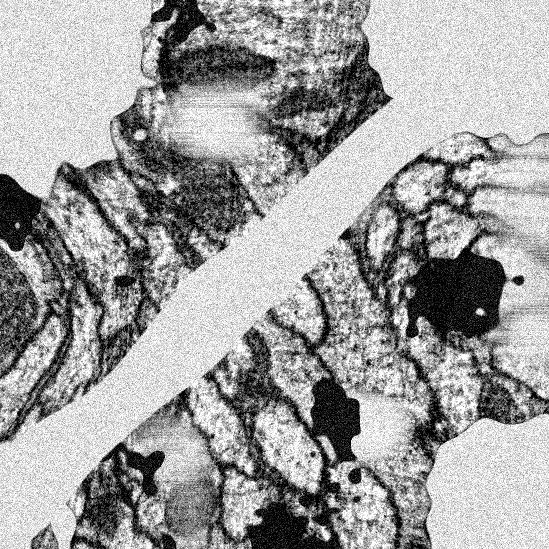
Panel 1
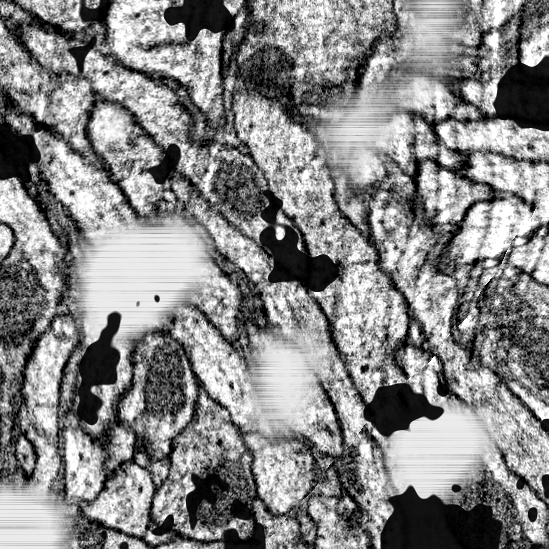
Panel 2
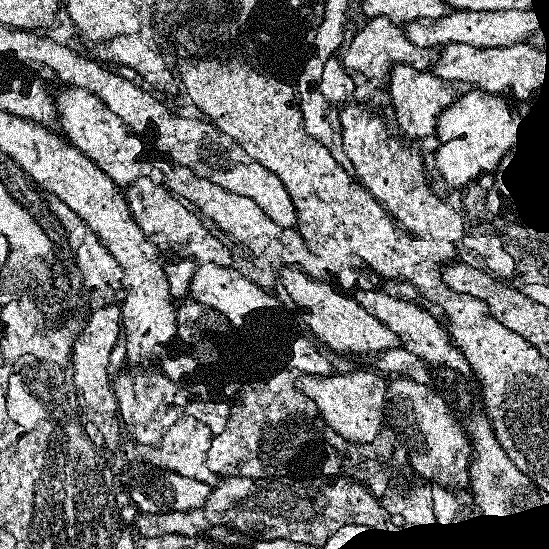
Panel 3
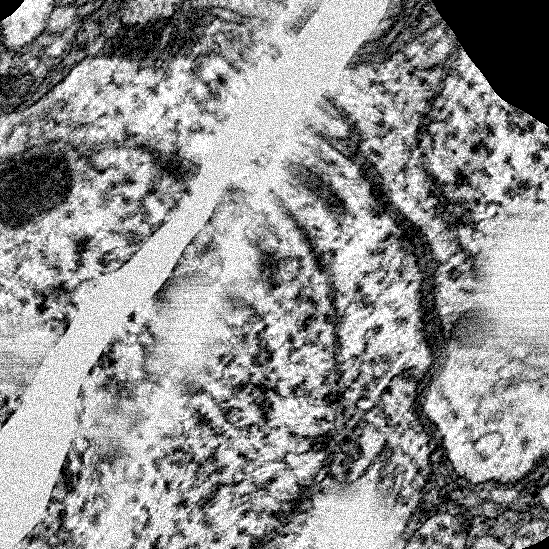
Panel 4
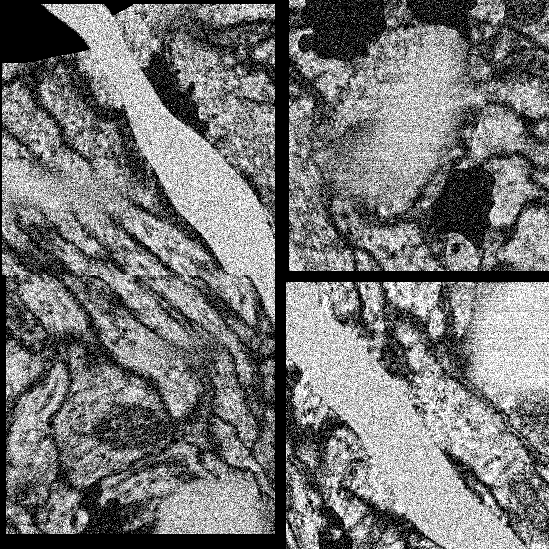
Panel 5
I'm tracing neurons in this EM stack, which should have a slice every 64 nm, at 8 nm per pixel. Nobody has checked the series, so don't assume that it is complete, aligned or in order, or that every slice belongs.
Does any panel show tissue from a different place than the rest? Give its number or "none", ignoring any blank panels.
4

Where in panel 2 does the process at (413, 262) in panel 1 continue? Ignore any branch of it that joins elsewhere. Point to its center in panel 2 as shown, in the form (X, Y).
(405, 245)

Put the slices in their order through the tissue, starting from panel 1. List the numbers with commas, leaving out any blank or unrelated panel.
1, 2, 3, 5

